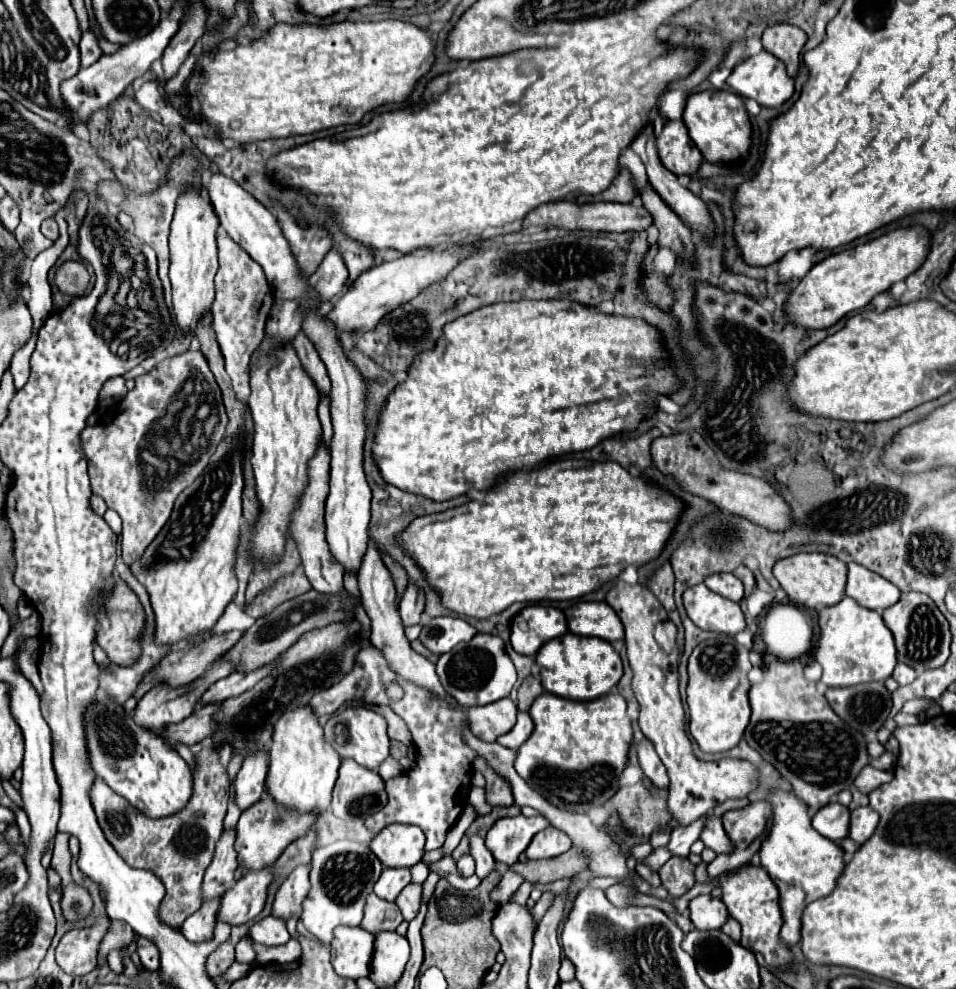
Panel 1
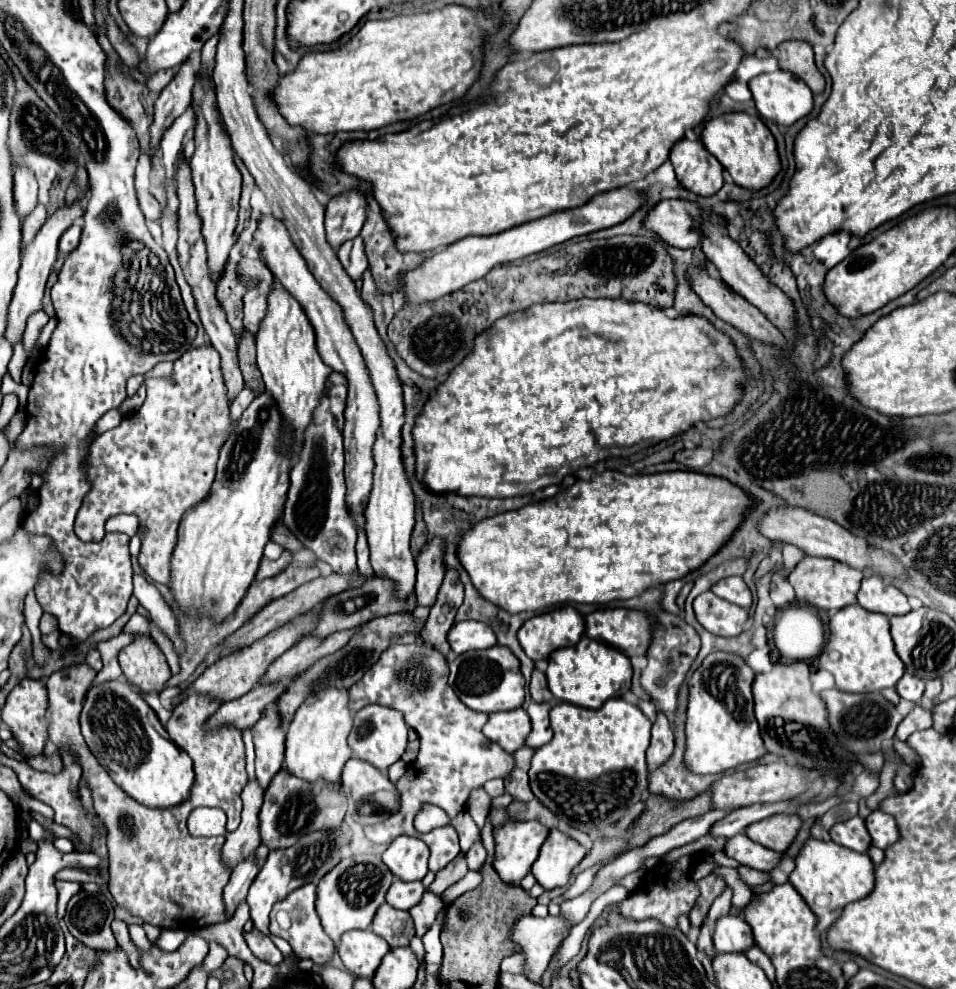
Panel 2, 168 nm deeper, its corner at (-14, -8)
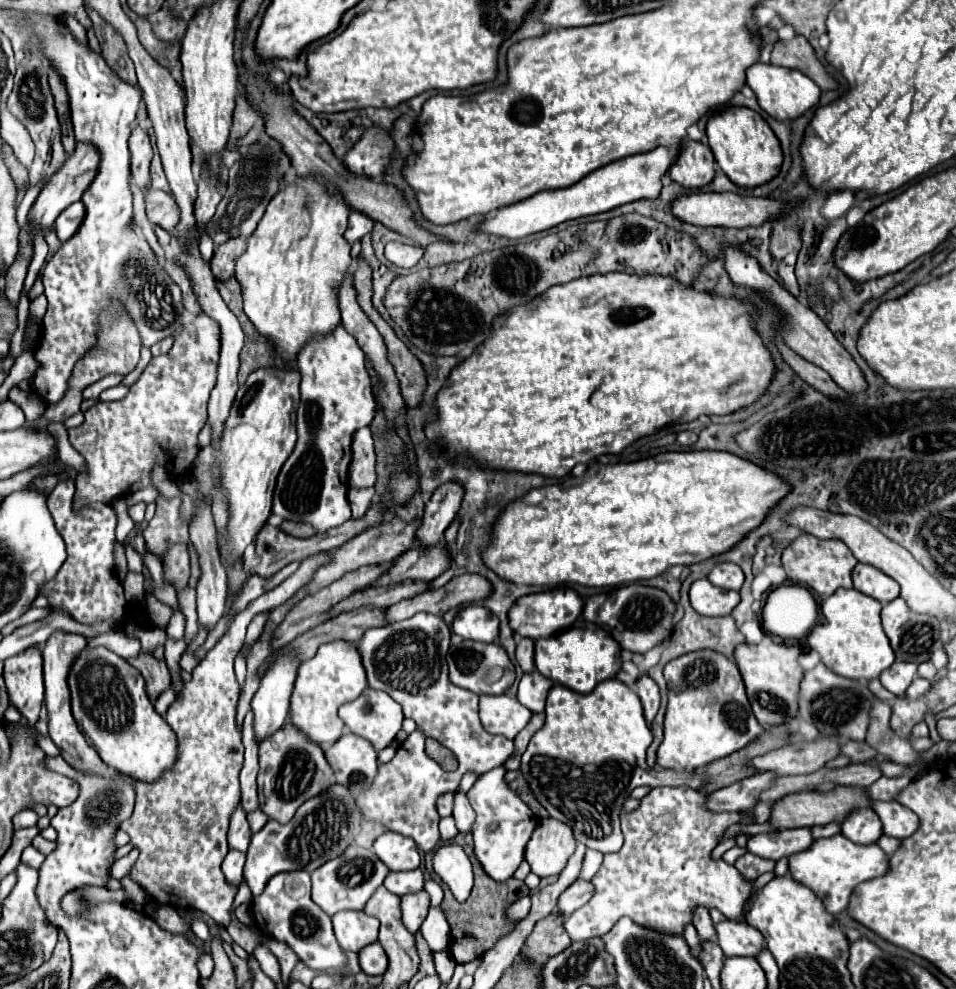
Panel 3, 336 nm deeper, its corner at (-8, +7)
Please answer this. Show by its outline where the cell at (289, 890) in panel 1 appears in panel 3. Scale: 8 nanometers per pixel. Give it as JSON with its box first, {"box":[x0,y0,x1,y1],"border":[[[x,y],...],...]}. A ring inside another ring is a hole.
{"box":[252,872,346,970],"border":[[[282,872],[282,876],[274,876],[274,880],[266,884],[262,896],[252,900],[252,912],[262,932],[286,942],[312,970],[332,970],[346,964],[346,956],[334,938],[330,916],[326,916],[310,898],[308,872]]]}

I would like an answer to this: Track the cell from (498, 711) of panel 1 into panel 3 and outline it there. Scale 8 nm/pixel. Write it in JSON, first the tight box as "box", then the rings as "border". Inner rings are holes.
{"box":[480,696,532,738],"border":[[[480,696],[480,720],[484,730],[514,738],[532,718],[532,712],[522,706],[514,696]]]}

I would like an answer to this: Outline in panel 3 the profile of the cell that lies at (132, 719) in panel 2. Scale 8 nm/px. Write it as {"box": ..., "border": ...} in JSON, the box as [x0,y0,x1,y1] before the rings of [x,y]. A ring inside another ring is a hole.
{"box":[68,648,176,782],"border":[[[88,648],[74,662],[68,684],[74,720],[108,766],[140,782],[156,782],[176,764],[176,734],[148,700],[140,672],[124,658],[106,648]]]}

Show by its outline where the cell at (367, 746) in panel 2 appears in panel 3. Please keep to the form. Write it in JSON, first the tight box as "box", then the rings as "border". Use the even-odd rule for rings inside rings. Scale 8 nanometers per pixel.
{"box":[340,688,402,752],"border":[[[366,688],[362,696],[340,706],[340,718],[346,728],[366,738],[376,752],[386,748],[402,728],[402,706],[390,700],[386,692]]]}

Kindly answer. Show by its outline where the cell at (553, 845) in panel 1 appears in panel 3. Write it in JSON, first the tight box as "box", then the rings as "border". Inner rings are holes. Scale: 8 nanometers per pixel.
{"box":[526,818,576,878],"border":[[[544,818],[538,822],[526,846],[526,862],[540,878],[554,876],[562,872],[568,858],[574,854],[574,846],[576,840],[568,824]]]}

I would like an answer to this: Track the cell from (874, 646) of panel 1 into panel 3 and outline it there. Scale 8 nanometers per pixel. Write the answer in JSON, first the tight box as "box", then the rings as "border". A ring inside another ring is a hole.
{"box":[808,590,894,680],"border":[[[838,590],[822,602],[824,622],[816,624],[808,634],[808,644],[820,654],[820,660],[836,672],[852,680],[872,680],[878,678],[886,668],[894,664],[894,650],[886,640],[884,628],[880,624],[882,604],[858,590]]]}

